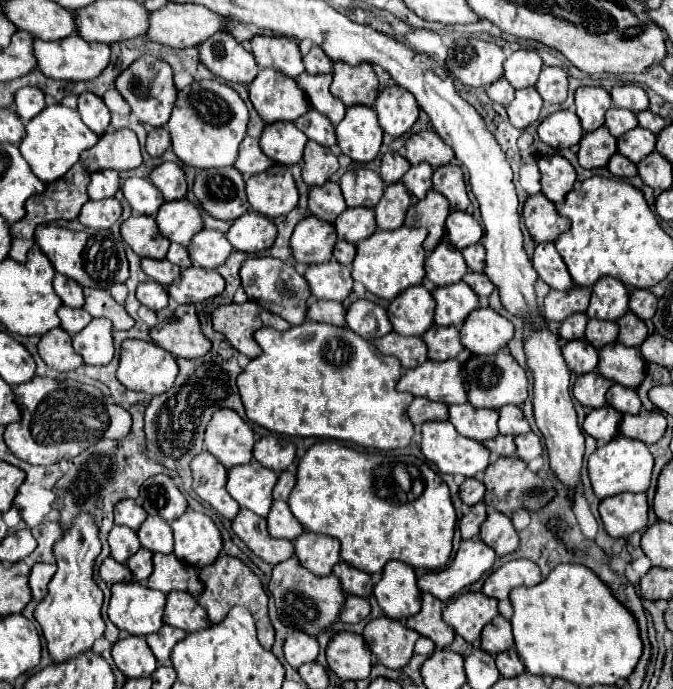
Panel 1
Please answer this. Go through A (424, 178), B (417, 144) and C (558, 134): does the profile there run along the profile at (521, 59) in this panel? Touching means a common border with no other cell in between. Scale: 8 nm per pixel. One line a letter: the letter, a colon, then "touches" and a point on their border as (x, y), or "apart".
A: apart
B: apart
C: apart

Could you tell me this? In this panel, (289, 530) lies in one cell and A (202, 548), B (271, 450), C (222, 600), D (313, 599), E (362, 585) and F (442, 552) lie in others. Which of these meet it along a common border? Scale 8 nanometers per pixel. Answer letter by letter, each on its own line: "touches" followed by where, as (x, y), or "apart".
A: apart
B: apart
C: apart
D: apart
E: apart
F: touches (294, 515)

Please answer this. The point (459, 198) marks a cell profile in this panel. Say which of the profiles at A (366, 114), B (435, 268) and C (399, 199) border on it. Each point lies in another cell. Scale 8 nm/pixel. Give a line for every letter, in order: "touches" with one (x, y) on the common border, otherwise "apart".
A: apart
B: apart
C: apart

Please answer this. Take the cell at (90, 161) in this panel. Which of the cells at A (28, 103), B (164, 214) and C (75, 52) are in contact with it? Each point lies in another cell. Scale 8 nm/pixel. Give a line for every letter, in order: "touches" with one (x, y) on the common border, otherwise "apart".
A: apart
B: apart
C: apart

